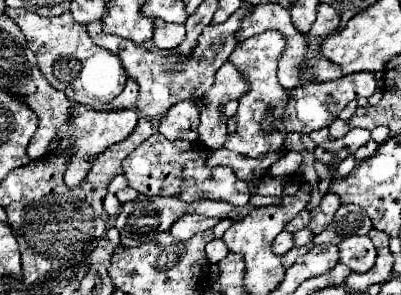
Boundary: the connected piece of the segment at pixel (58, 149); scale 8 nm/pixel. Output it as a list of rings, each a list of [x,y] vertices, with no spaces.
[[[74,106],[70,110],[66,128],[62,128],[62,132],[58,132],[58,136],[54,136],[54,140],[50,142],[48,152],[52,154],[64,154],[68,150],[68,146],[74,150],[70,156],[70,164],[64,172],[64,182],[70,188],[76,188],[84,178],[86,172],[90,172],[90,160],[94,160],[94,156],[100,156],[108,146],[128,138],[132,134],[132,130],[136,128],[138,116],[134,110],[112,110],[112,112],[98,112],[86,106]]]

